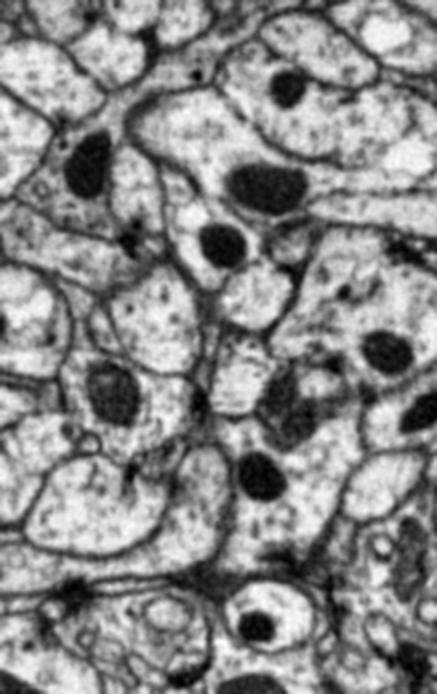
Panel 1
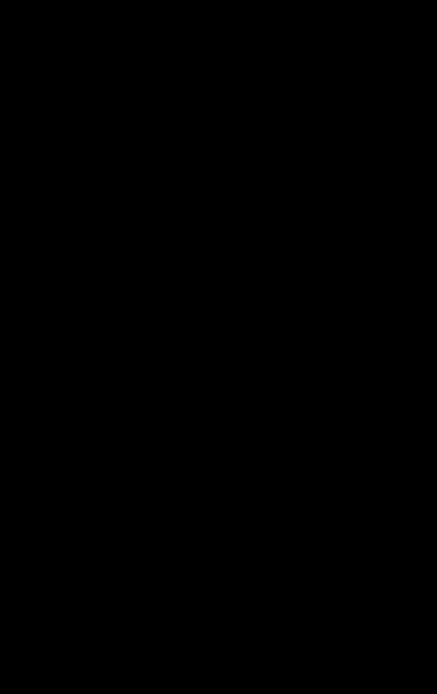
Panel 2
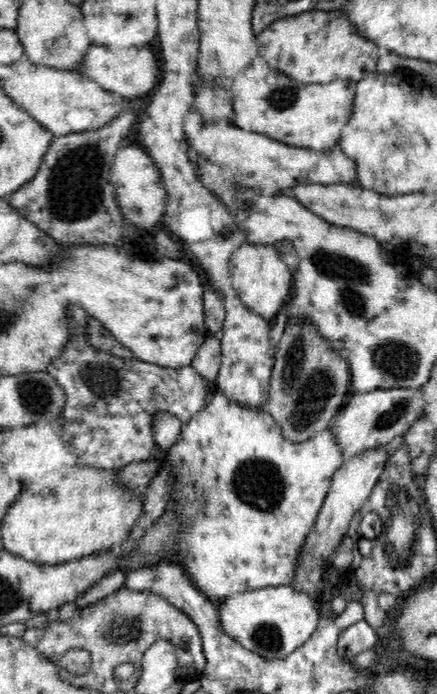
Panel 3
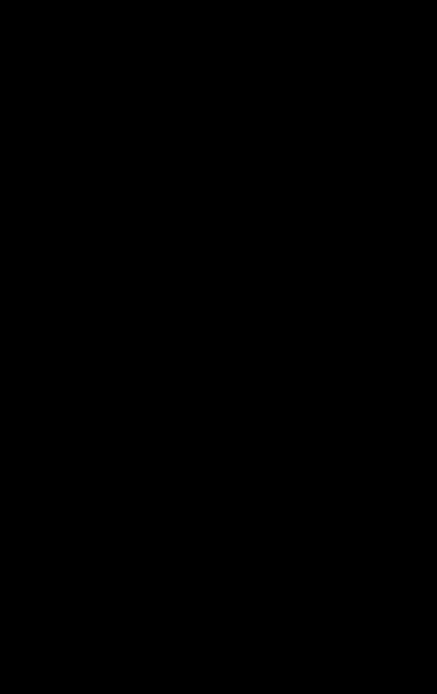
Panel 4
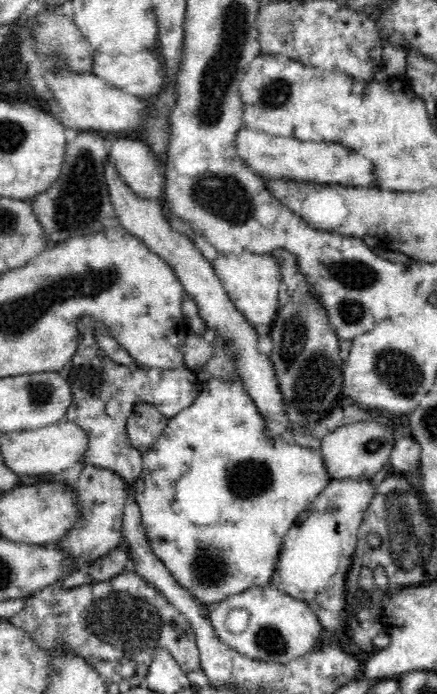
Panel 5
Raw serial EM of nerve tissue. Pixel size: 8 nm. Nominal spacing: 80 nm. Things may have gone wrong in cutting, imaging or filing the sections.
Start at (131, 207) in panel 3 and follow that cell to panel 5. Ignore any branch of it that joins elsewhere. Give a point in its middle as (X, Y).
(136, 163)

